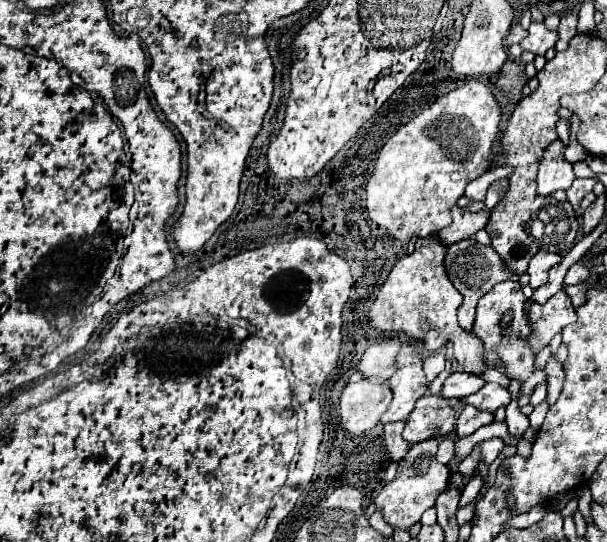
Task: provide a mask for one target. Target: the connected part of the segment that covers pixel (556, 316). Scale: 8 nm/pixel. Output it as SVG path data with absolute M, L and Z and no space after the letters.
M565 291L553 295L545 305L533 303L529 309L531 317L531 333L527 337L527 345L537 355L549 341L563 331L563 327L575 323L575 307Z

